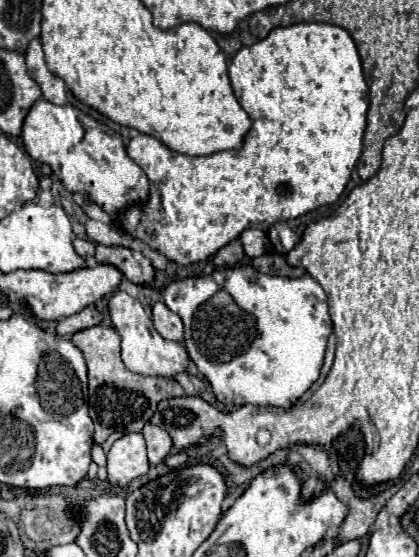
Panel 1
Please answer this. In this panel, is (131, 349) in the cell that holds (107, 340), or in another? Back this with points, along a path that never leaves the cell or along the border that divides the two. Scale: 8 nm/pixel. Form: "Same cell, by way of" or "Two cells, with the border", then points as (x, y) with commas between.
Two cells, with the border (109, 323), (118, 331), (119, 337), (121, 337), (122, 362), (124, 362), (128, 370), (146, 376), (174, 379)

